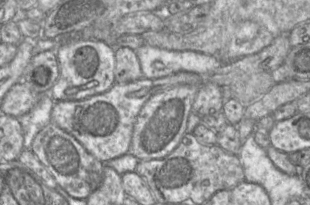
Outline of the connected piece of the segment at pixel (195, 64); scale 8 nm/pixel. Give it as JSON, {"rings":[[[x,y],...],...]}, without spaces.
{"rings":[[[143,44],[137,50],[142,75],[147,79],[166,77],[177,72],[212,73],[223,62],[217,57],[196,51],[175,51]]]}

